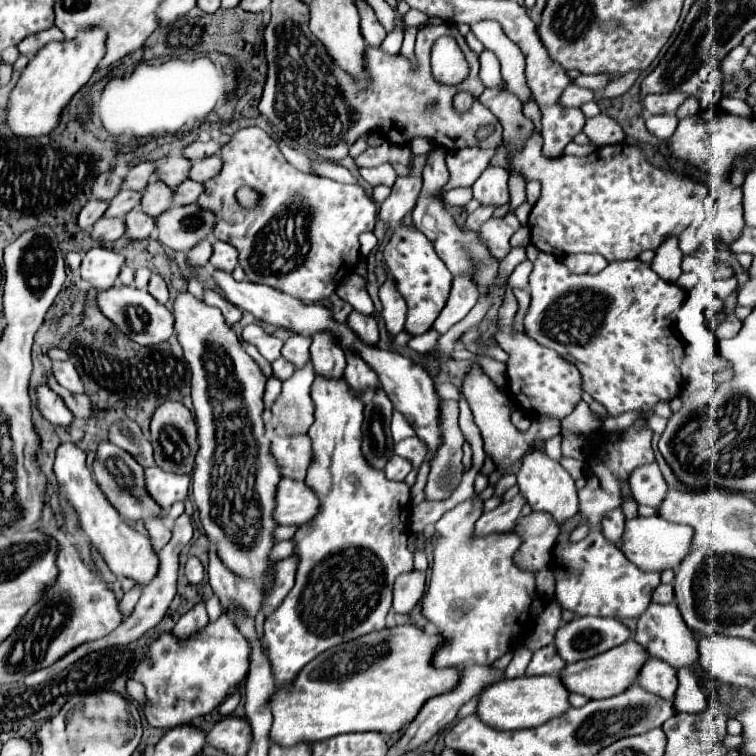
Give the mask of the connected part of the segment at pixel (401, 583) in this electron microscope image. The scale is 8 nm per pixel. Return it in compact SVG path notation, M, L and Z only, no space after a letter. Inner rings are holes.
M411 570L401 574L395 580L393 588L393 610L399 614L407 614L423 596L425 592L425 572Z

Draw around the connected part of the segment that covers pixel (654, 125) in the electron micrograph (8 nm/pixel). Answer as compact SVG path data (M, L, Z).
M675 114L647 116L647 130L661 140L671 138L675 128L677 128L677 116Z

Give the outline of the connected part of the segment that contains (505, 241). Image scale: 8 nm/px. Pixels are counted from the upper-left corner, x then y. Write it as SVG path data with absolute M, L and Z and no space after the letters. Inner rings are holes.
M507 212L503 218L489 218L481 230L479 236L483 238L483 242L487 242L491 254L497 260L503 260L503 256L509 252L509 238L513 236L513 232L519 228L519 220L515 216L515 212Z

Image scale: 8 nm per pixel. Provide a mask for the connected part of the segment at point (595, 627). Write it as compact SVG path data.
M577 616L557 630L555 646L559 656L571 664L619 646L627 638L631 638L631 632L617 618Z

